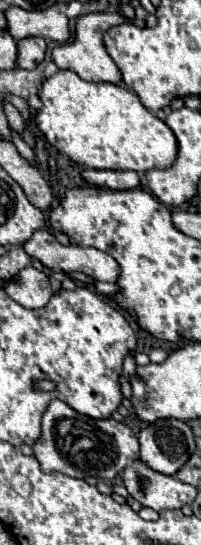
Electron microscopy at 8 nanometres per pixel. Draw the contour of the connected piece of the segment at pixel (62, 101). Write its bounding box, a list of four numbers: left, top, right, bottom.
[35,70,177,172]

